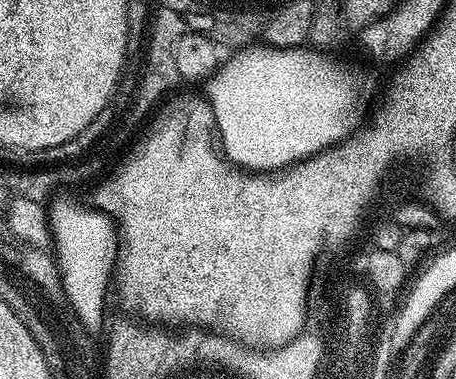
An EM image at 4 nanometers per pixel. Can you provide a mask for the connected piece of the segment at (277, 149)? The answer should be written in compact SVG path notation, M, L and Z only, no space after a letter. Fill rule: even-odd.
M250 44L234 51L206 79L203 92L212 108L218 137L223 138L221 148L234 165L254 172L284 169L344 142L364 125L371 95L377 90L376 80L367 78L361 68L343 68L333 62L327 65L323 60L313 60L313 54L314 49L309 46L279 49L268 44Z

